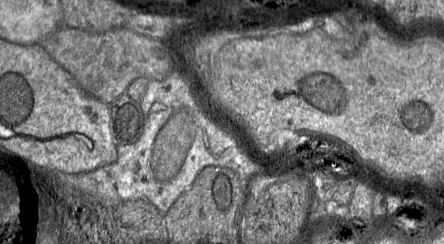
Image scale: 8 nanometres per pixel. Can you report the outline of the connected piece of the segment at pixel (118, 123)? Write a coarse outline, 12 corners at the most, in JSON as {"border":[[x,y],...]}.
{"border":[[123,93],[110,106],[117,145],[143,131],[140,103]]}

